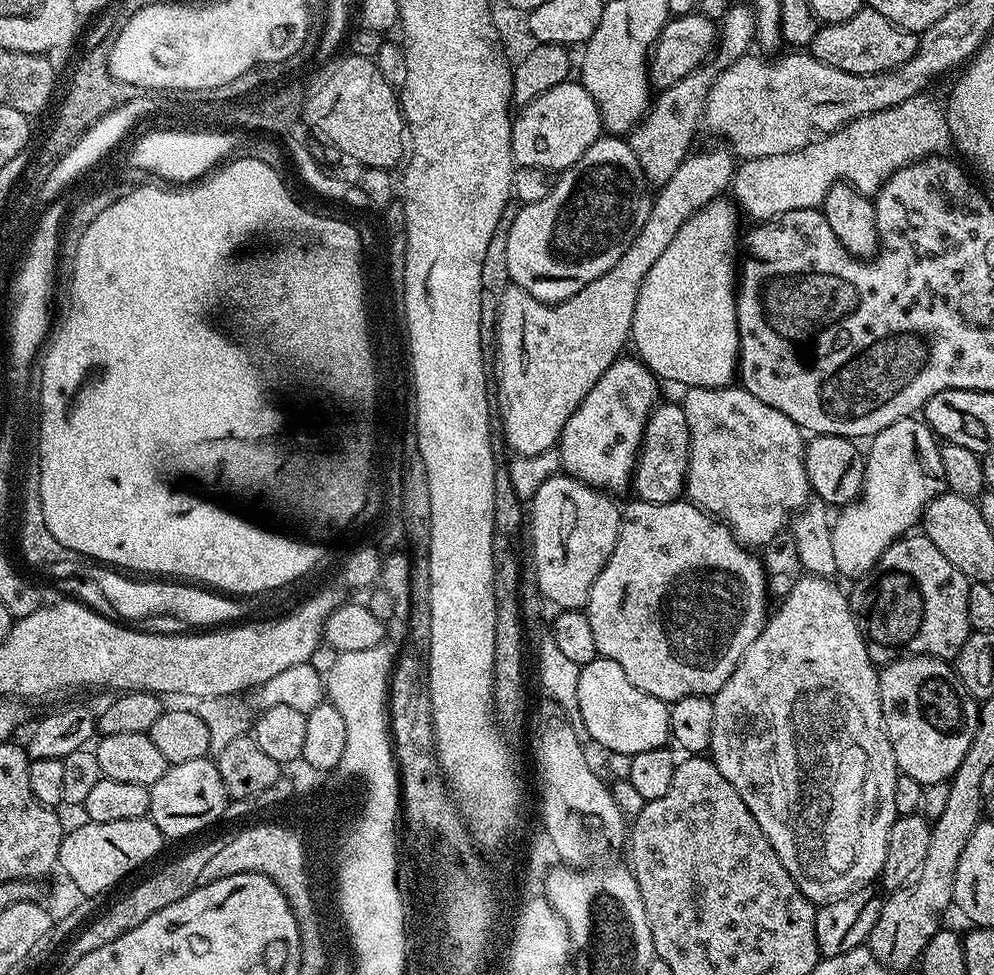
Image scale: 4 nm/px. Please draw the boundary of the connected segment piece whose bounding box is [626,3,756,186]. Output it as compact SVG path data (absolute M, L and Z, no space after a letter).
M733 3L725 12L718 24L718 43L714 49L714 61L705 62L695 68L686 78L674 82L674 86L663 89L660 96L651 101L643 119L631 132L627 133L628 145L634 150L638 158L638 166L642 166L644 177L649 185L659 186L670 182L674 170L678 170L680 163L690 155L692 138L699 129L704 114L704 103L708 97L710 86L716 81L716 75L722 68L730 66L738 58L749 55L756 38L754 14L747 3Z

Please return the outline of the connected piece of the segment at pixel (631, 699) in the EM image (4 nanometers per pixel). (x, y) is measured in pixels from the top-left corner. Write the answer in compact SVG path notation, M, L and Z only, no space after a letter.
M597 658L583 665L578 674L577 698L586 736L589 736L594 743L601 744L608 752L617 752L618 755L624 756L623 758L631 758L634 754L642 754L642 750L658 750L669 743L672 734L669 705L665 701L638 690L638 686L634 686L634 682L626 678L618 662Z

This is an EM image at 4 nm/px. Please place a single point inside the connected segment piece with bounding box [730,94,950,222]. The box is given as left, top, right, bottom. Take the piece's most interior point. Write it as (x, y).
(863, 153)

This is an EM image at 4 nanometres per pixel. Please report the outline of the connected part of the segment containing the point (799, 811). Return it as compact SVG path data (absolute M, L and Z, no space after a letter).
M801 575L800 581L790 590L788 596L779 601L780 609L769 615L763 630L754 638L754 642L742 654L734 674L712 697L714 706L714 730L712 731L712 746L710 758L722 770L726 782L738 790L742 802L754 814L762 834L770 842L774 854L786 866L790 878L798 886L803 896L819 906L837 900L839 896L847 896L861 886L868 886L879 877L882 866L886 862L886 846L890 838L890 826L896 821L896 807L894 806L894 782L898 775L894 750L884 732L884 719L880 705L880 677L877 665L873 664L864 645L860 627L852 617L848 605L848 597L832 585L831 579L823 576Z

